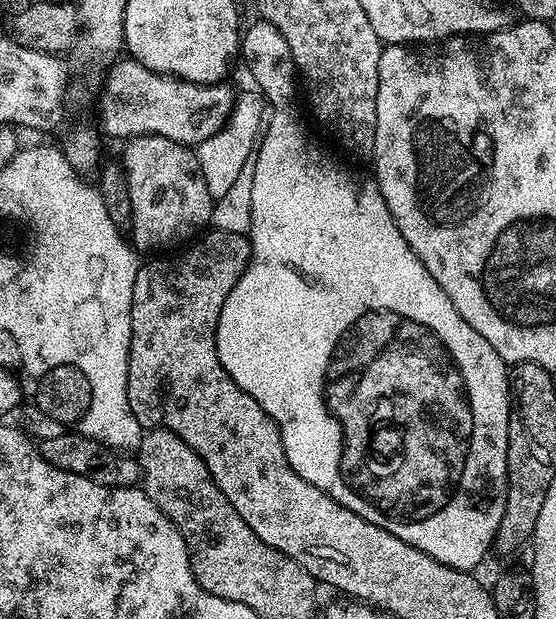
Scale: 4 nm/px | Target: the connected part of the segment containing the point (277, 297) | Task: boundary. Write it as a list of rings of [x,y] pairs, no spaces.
[[[263,17],[257,18],[257,23],[252,23],[249,27],[247,24],[243,28],[238,55],[241,60],[244,58],[245,69],[257,83],[253,84],[274,108],[274,117],[263,128],[255,148],[257,164],[254,165],[254,185],[251,190],[252,260],[248,262],[238,285],[230,289],[230,297],[226,297],[222,305],[216,330],[218,361],[222,361],[226,373],[230,373],[238,389],[250,393],[250,397],[254,397],[254,401],[258,401],[258,405],[262,405],[264,412],[276,422],[282,437],[284,455],[305,481],[325,491],[346,509],[358,513],[358,517],[394,533],[394,537],[434,557],[434,561],[442,561],[442,565],[450,565],[459,571],[475,572],[475,567],[483,561],[484,554],[493,550],[498,525],[506,509],[509,368],[504,359],[494,353],[490,341],[486,341],[482,333],[466,325],[458,309],[454,309],[450,297],[446,297],[438,281],[430,277],[426,265],[422,265],[410,245],[406,245],[406,237],[402,237],[375,178],[352,176],[350,168],[335,163],[322,148],[312,144],[307,129],[300,124],[299,109],[292,104],[292,98],[296,95],[298,72],[282,33],[278,33],[278,29],[274,29],[274,25],[267,23]]]

